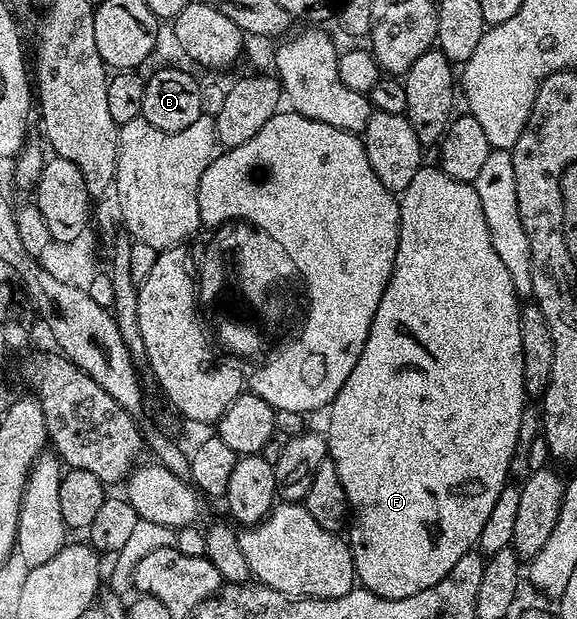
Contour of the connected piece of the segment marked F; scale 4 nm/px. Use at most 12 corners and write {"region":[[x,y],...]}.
{"region":[[420,167],[329,406],[358,584],[479,544],[523,429],[521,298]]}

